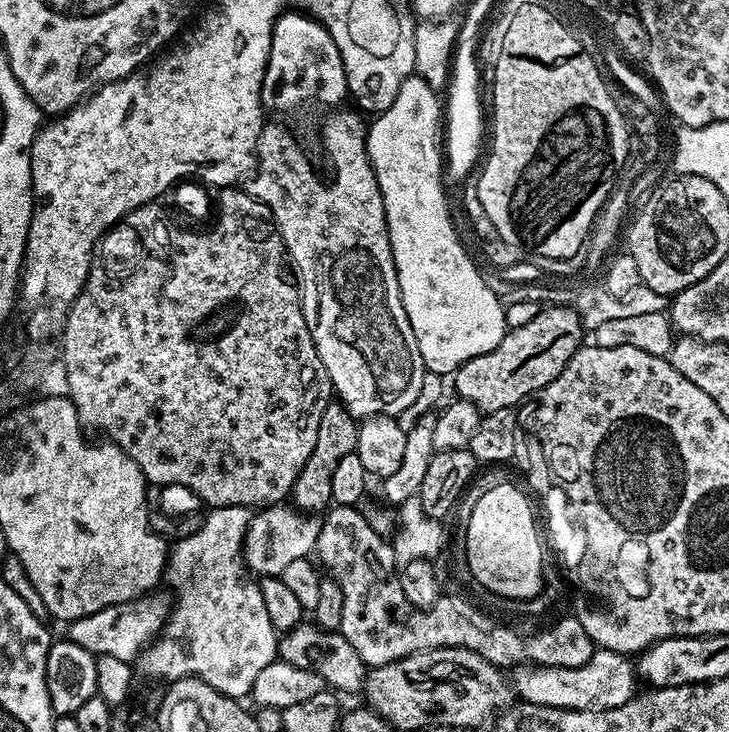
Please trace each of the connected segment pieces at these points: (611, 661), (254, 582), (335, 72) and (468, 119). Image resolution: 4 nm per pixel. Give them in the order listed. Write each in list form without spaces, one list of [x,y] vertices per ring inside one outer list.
[[[596,648],[593,651],[592,657],[590,658],[590,662],[586,662],[582,666],[578,666],[577,668],[559,668],[558,666],[550,666],[547,668],[546,666],[542,666],[541,664],[521,664],[513,669],[510,672],[510,683],[514,689],[515,695],[517,697],[521,696],[521,701],[524,704],[541,704],[542,706],[546,706],[547,708],[575,708],[578,712],[606,712],[610,708],[621,708],[627,700],[632,699],[633,696],[637,695],[638,687],[636,688],[636,684],[638,685],[638,677],[636,674],[636,670],[633,664],[633,661],[629,659],[625,653],[615,652],[614,650],[606,650],[605,648]]]
[[[239,504],[212,508],[209,513],[208,517],[205,515],[201,519],[198,530],[190,534],[190,538],[182,538],[171,545],[166,584],[176,591],[174,607],[169,611],[163,632],[136,657],[134,668],[148,680],[171,682],[184,676],[194,676],[214,686],[214,690],[223,696],[244,698],[251,693],[254,678],[258,678],[259,672],[277,659],[278,633],[270,622],[270,614],[266,614],[257,577],[244,563],[244,539],[254,515],[253,509]]]
[[[289,10],[282,13],[277,18],[272,31],[272,45],[260,95],[265,113],[285,112],[288,116],[304,116],[311,108],[339,109],[343,105],[340,103],[349,99],[346,70],[342,66],[342,54],[338,54],[338,46],[334,46],[334,38],[330,38],[330,30],[326,30],[326,26],[316,21],[315,16],[296,11]]]
[[[464,38],[457,41],[456,51],[453,53],[452,75],[446,90],[444,102],[444,141],[445,168],[444,176],[447,181],[464,180],[473,168],[479,154],[482,154],[482,136],[486,134],[486,116],[482,114],[480,100],[480,78],[482,71],[476,68],[476,47],[473,41]]]

